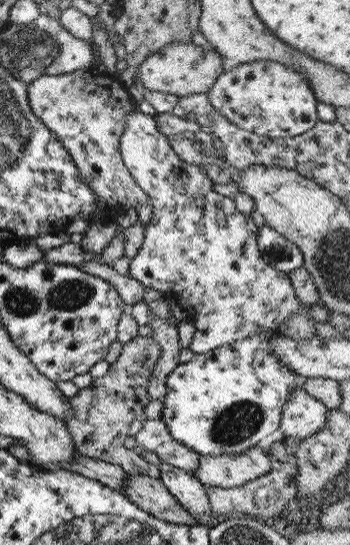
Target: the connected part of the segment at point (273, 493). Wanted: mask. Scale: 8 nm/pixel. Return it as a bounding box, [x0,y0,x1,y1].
[204,461,297,517]

